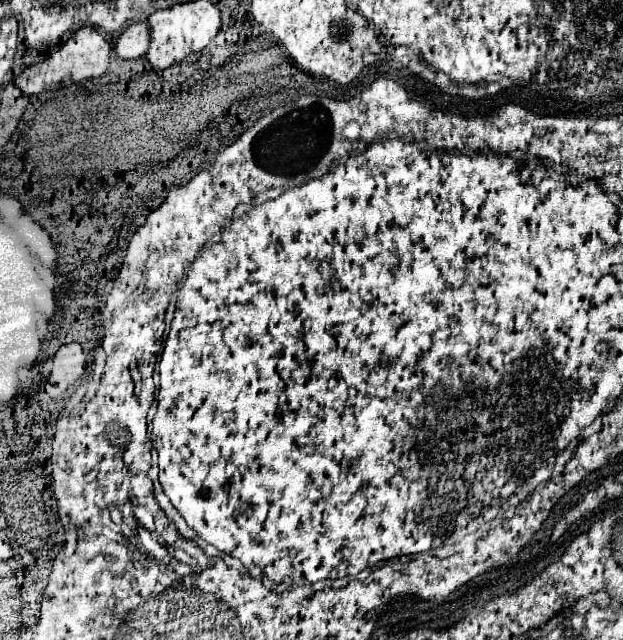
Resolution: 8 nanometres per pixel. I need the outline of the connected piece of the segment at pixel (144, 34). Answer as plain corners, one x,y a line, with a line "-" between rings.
148,20
132,24
116,44
116,52
120,58
140,58
146,54
150,46
150,24

